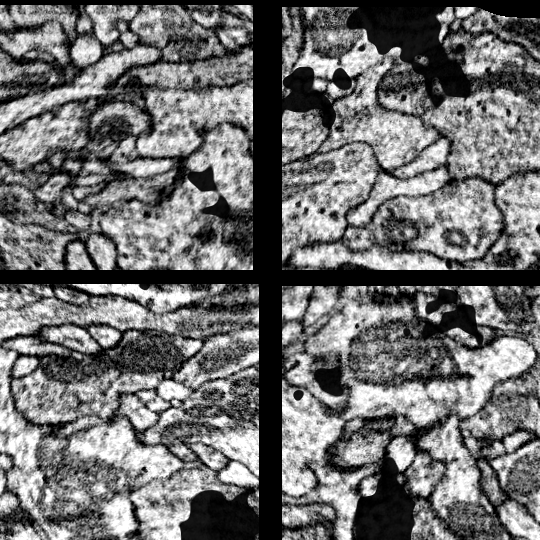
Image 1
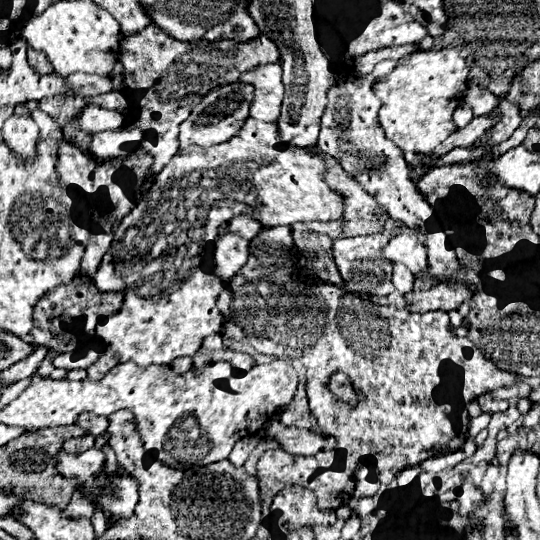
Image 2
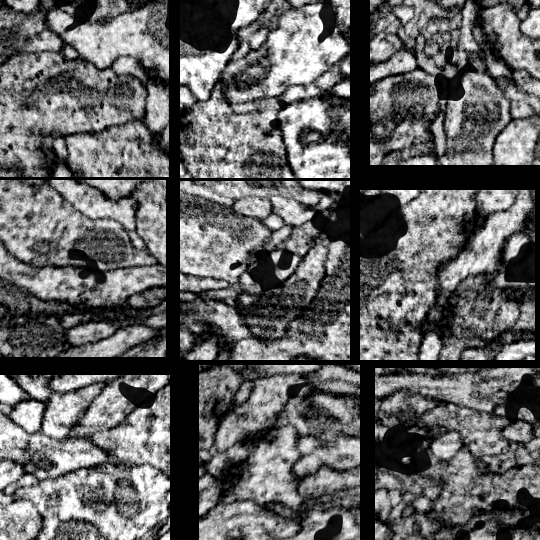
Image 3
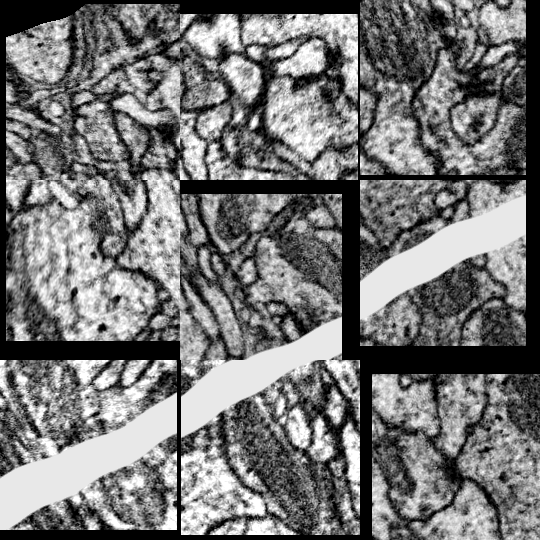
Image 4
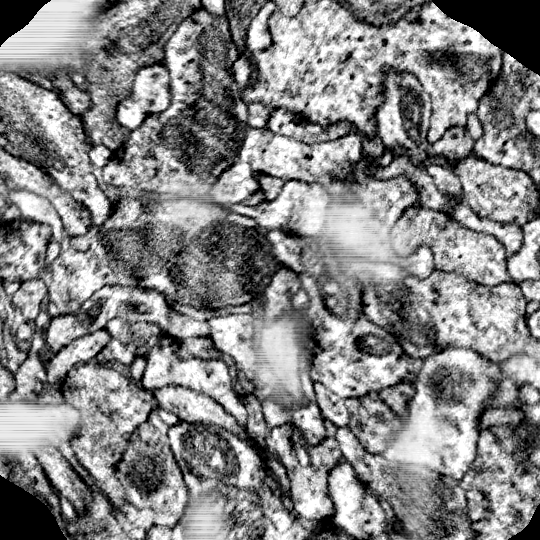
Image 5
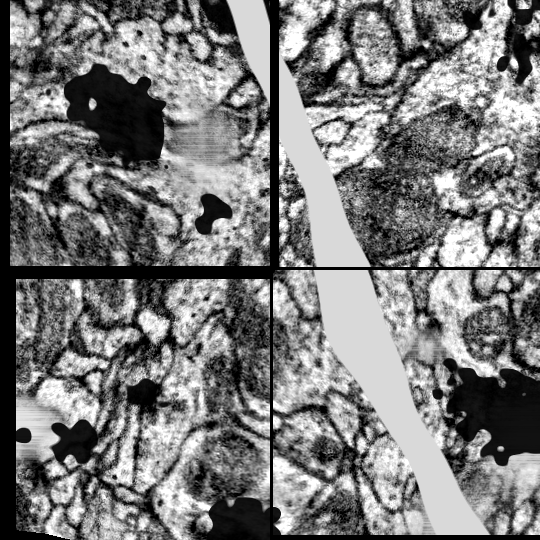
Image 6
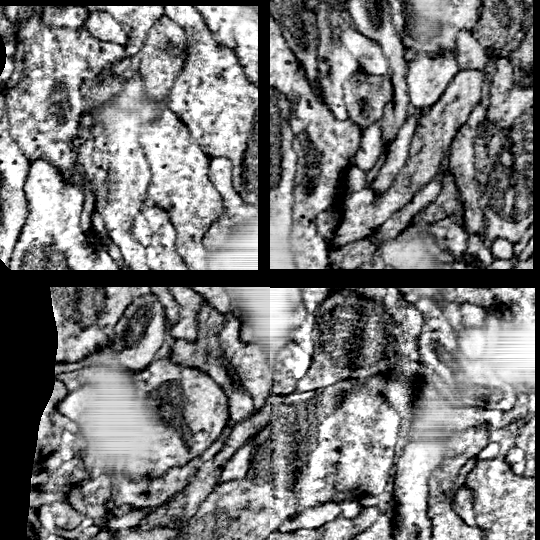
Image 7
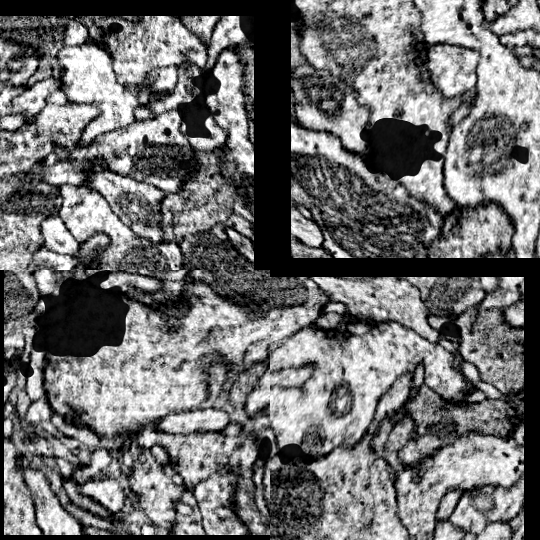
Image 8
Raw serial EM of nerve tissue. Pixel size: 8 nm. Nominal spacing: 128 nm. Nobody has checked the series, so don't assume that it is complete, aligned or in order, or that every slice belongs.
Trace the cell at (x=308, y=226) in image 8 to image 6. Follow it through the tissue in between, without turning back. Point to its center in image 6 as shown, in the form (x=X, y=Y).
(x=304, y=283)

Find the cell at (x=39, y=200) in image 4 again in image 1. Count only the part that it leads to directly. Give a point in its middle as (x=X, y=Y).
(x=102, y=249)

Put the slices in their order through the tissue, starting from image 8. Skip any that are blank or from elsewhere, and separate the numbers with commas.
8, 2, 6, 5, 7, 3, 1, 4

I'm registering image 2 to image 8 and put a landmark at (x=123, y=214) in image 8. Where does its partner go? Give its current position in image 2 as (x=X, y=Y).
(x=384, y=223)

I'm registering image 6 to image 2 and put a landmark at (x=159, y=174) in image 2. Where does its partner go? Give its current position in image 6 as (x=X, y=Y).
(x=203, y=329)

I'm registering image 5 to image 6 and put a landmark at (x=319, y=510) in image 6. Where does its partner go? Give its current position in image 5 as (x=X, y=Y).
(x=425, y=480)

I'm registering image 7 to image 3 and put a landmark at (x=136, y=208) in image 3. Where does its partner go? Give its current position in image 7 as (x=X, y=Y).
(x=221, y=211)

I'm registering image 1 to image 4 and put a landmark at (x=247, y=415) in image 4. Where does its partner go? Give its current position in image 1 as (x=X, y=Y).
(x=65, y=369)

